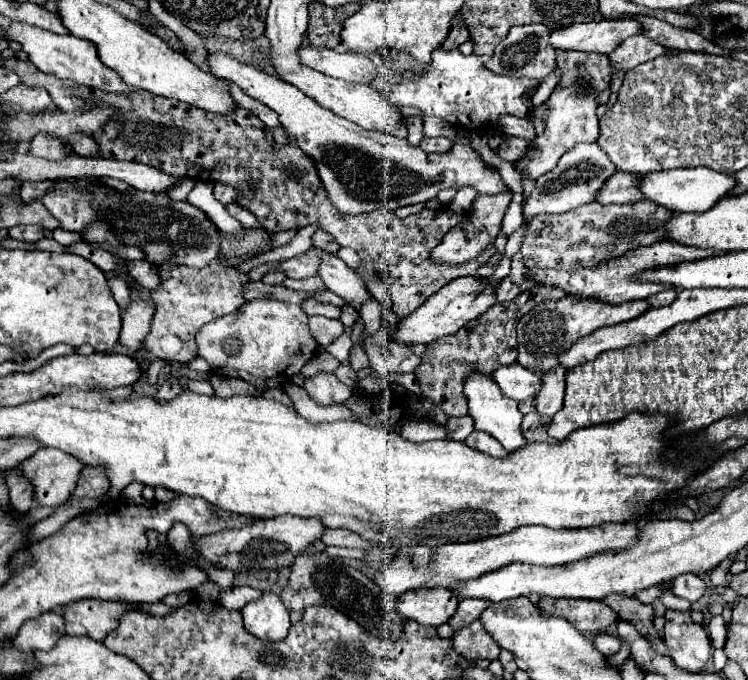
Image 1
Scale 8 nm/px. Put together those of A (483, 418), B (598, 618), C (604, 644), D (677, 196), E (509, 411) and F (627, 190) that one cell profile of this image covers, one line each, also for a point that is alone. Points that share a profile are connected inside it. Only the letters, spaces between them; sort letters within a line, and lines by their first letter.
A E
B
C
D
F

